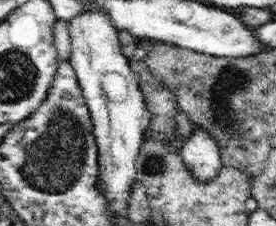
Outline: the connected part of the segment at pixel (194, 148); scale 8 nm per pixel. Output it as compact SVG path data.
M195 127L180 149L181 159L200 182L213 180L222 167L219 145L207 130Z

